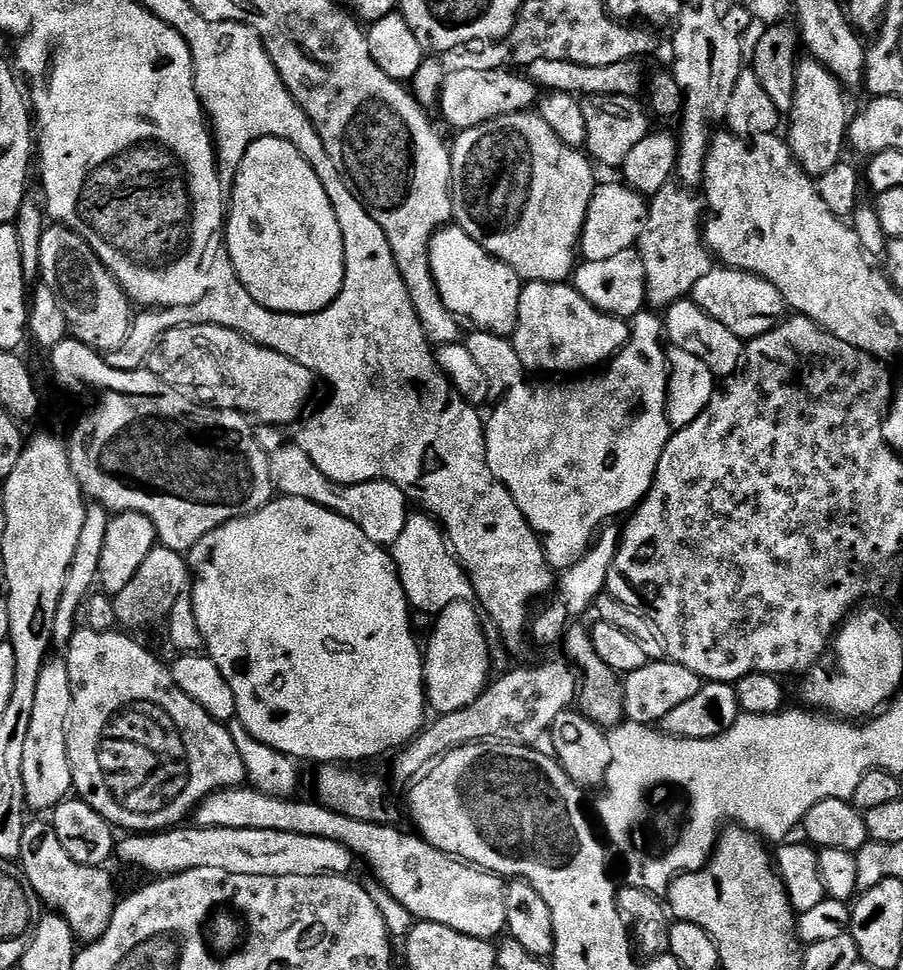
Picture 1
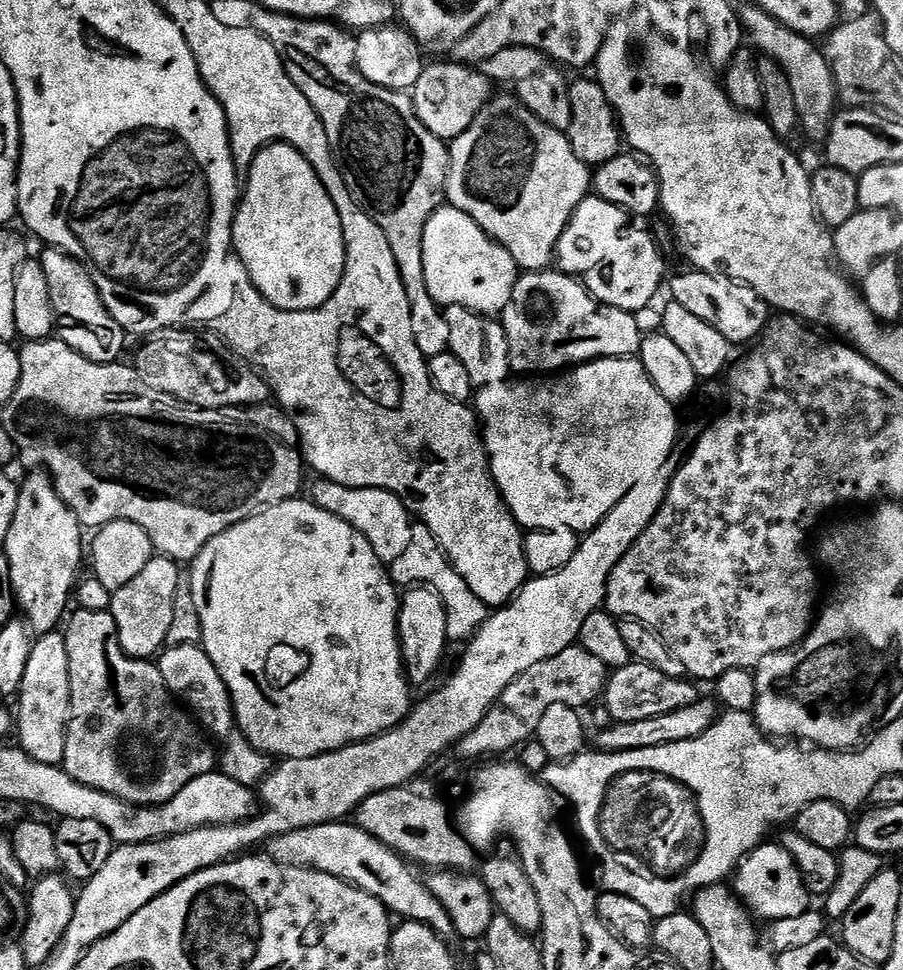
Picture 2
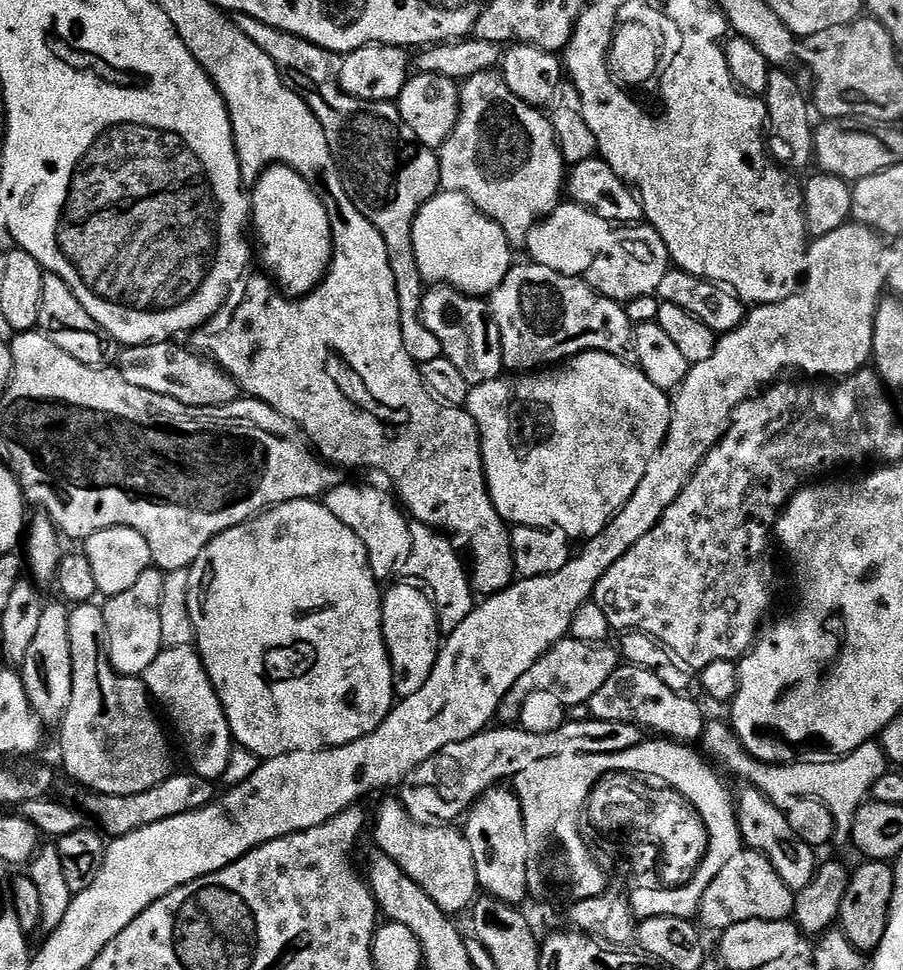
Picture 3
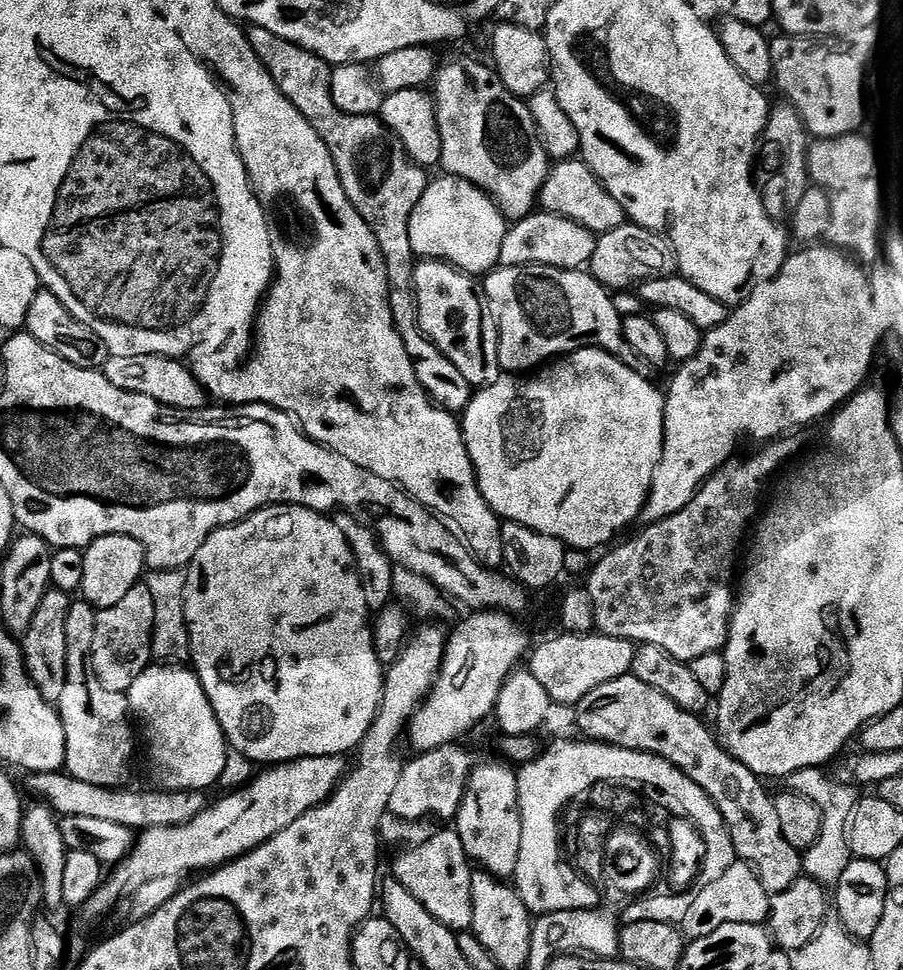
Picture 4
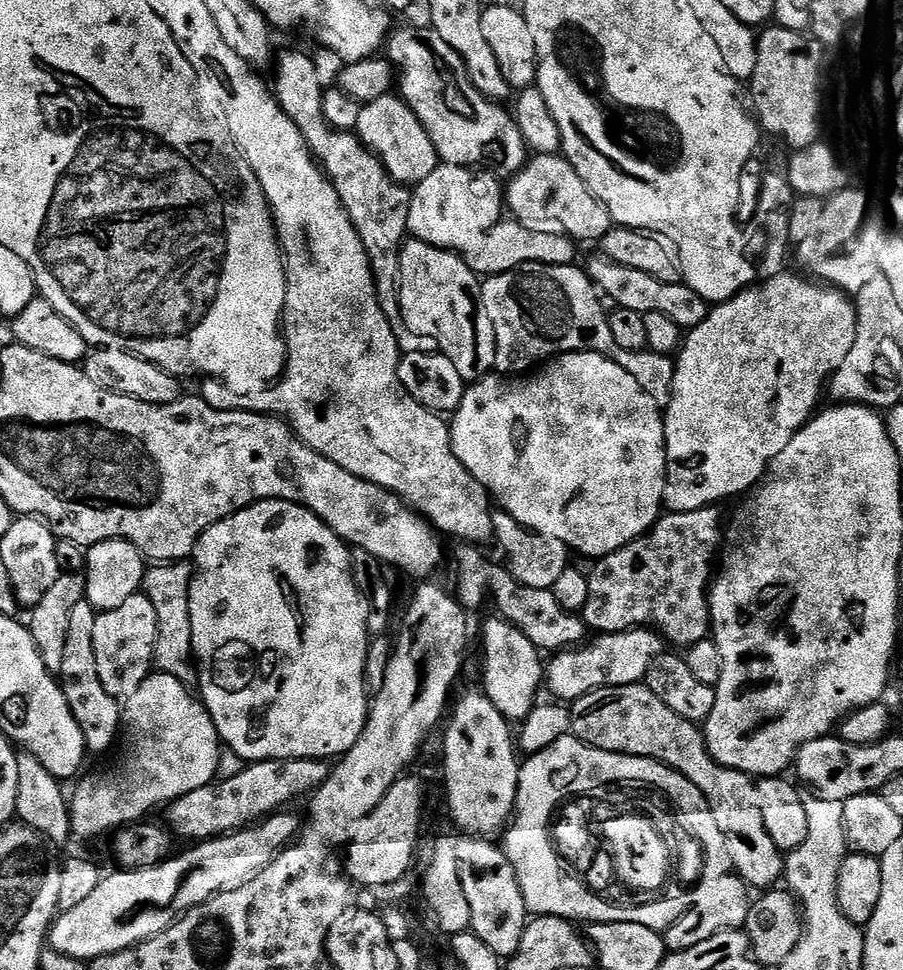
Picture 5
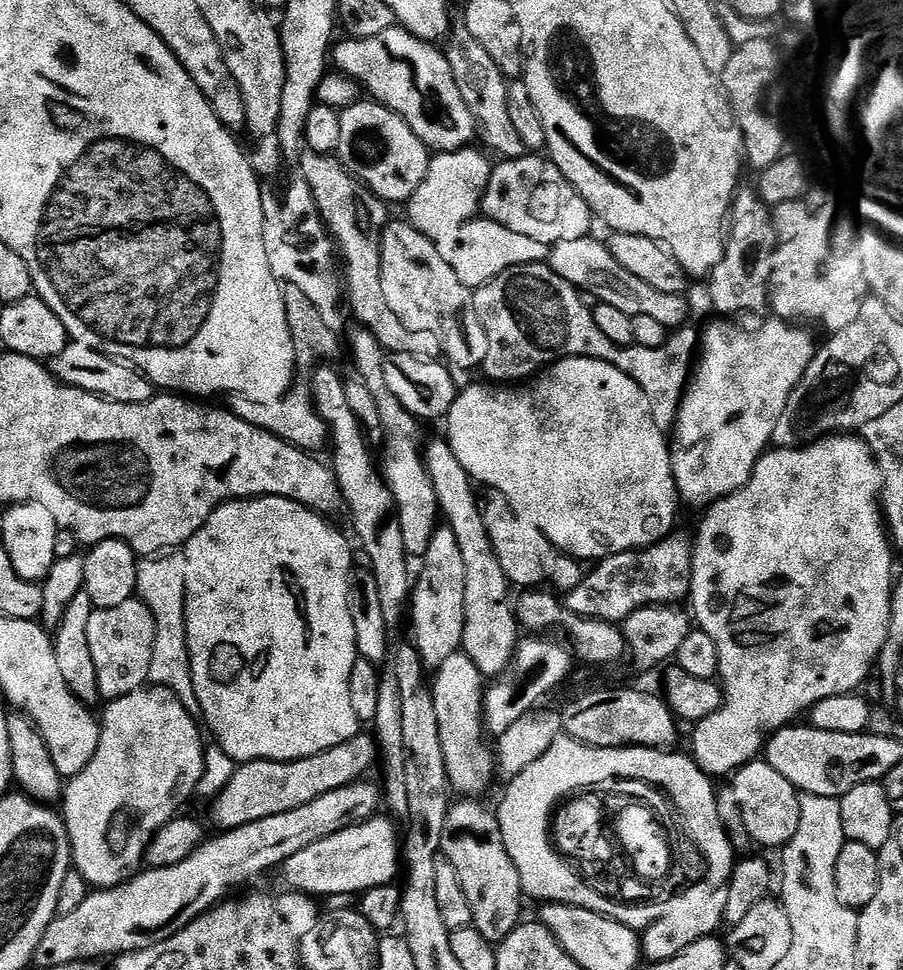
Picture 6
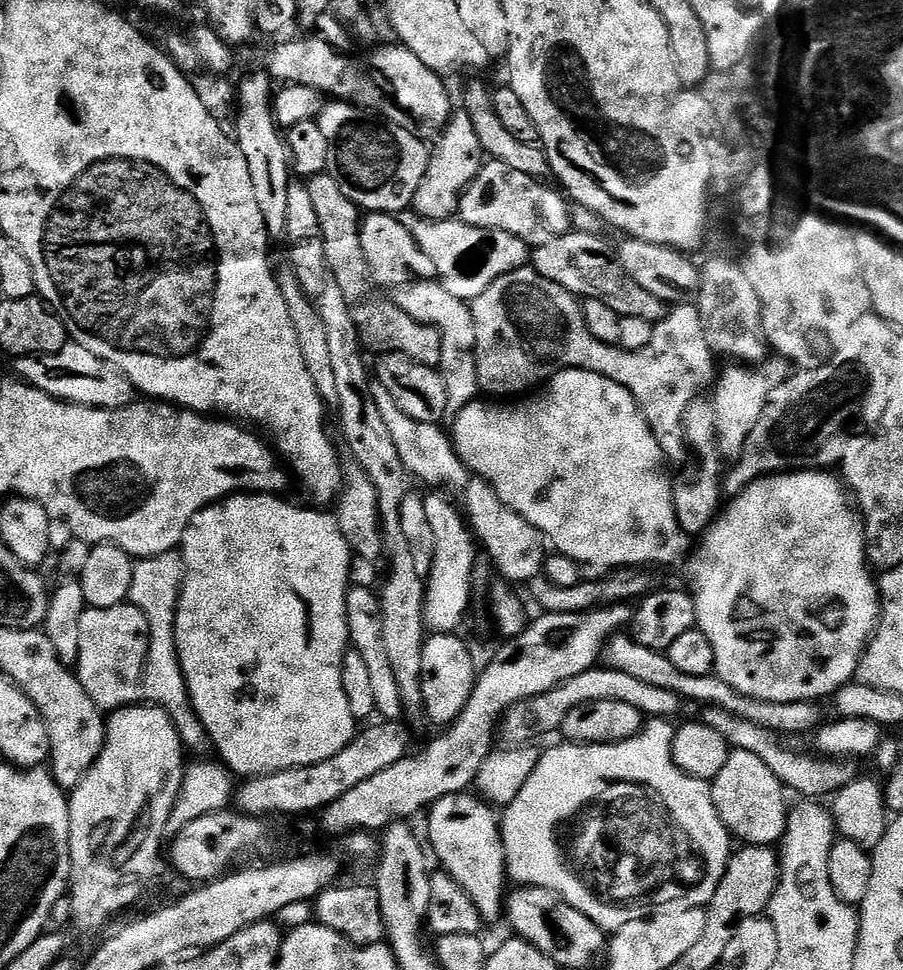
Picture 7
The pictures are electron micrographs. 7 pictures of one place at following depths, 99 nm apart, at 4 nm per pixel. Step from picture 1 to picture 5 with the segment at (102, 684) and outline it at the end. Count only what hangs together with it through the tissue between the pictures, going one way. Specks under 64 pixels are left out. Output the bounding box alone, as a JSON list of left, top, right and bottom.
[58,599,121,753]

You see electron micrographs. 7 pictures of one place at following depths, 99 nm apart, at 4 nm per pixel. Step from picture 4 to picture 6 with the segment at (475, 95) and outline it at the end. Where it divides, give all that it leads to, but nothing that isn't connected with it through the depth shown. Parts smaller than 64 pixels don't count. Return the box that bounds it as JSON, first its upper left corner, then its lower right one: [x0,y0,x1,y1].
[330,26,477,153]

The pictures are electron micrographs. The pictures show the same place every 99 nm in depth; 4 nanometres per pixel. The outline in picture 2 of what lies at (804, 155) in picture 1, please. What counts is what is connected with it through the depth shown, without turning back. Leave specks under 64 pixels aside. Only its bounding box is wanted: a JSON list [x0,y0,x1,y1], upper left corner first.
[739,2,838,143]

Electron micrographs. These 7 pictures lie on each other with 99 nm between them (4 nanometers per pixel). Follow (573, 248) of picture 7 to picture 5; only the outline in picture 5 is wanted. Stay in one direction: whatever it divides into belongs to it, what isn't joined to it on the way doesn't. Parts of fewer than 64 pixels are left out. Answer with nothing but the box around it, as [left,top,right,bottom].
[586,258,710,330]

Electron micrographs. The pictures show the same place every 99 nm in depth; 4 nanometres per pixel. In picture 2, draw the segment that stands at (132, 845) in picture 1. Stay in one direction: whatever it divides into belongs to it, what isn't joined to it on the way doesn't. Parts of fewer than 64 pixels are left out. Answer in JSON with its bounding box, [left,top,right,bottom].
[270,822,453,934]

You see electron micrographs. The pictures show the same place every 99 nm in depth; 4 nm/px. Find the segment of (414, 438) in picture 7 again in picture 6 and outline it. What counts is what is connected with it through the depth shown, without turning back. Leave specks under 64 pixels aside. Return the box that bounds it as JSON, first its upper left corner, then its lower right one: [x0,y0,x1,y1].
[423,439,522,678]

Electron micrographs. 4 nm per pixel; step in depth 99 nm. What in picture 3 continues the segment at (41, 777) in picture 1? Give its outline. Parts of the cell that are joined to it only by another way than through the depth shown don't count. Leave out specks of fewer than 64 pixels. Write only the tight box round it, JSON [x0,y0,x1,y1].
[18,603,72,725]

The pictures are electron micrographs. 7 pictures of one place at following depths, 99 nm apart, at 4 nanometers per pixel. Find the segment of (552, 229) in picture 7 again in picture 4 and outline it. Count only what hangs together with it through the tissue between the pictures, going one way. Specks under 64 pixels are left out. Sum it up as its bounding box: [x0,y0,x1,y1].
[538,158,626,234]

